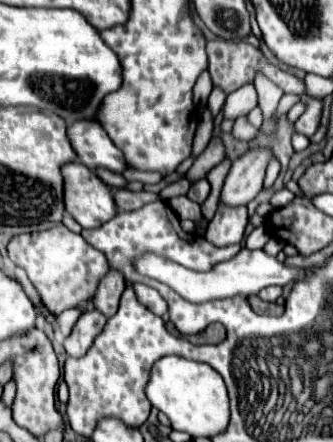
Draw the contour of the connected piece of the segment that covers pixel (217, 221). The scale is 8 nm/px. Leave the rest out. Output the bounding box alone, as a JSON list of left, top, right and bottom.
[205,205,247,247]

